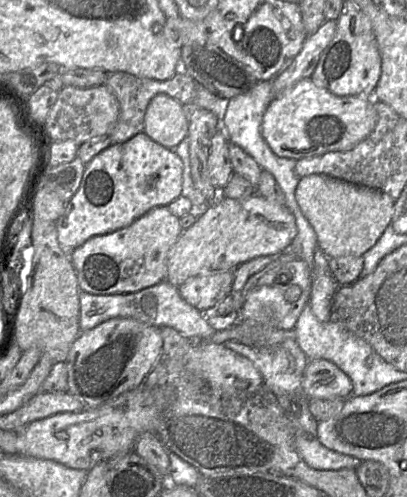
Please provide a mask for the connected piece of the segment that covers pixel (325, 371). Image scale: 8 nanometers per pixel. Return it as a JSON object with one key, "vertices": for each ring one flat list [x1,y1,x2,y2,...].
{"vertices":[[309,360,303,373,302,388,309,398,346,398,353,393,350,377,333,362]]}

